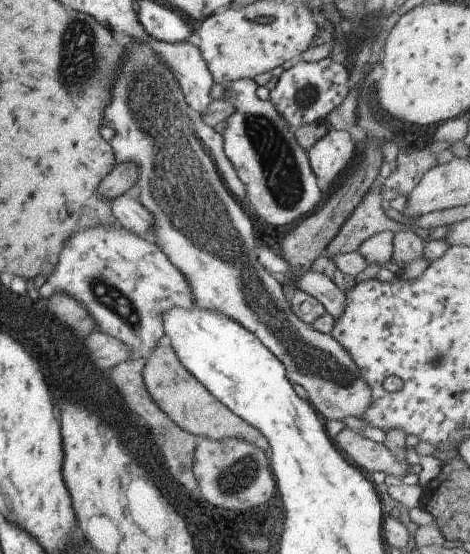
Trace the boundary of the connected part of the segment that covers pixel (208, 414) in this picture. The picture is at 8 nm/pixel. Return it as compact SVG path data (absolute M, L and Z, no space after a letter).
M156 347L147 357L142 373L145 387L152 400L174 421L183 431L212 440L237 438L260 447L268 453L268 441L258 429L251 427L244 419L236 416L228 407L208 392L178 360L171 347Z

